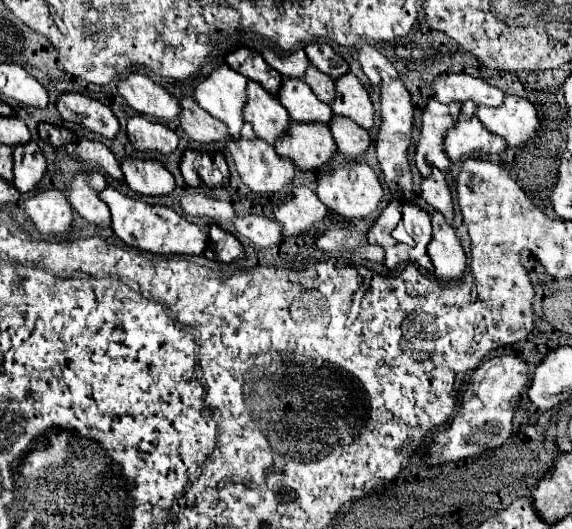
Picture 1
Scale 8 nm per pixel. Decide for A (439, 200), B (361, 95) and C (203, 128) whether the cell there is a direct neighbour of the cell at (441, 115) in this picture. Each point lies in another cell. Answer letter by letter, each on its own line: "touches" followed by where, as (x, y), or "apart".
A: touches (437, 168)
B: apart
C: apart

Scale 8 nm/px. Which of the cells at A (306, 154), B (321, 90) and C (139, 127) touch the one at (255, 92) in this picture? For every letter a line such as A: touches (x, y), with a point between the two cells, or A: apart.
A: touches (285, 135)
B: apart
C: apart

